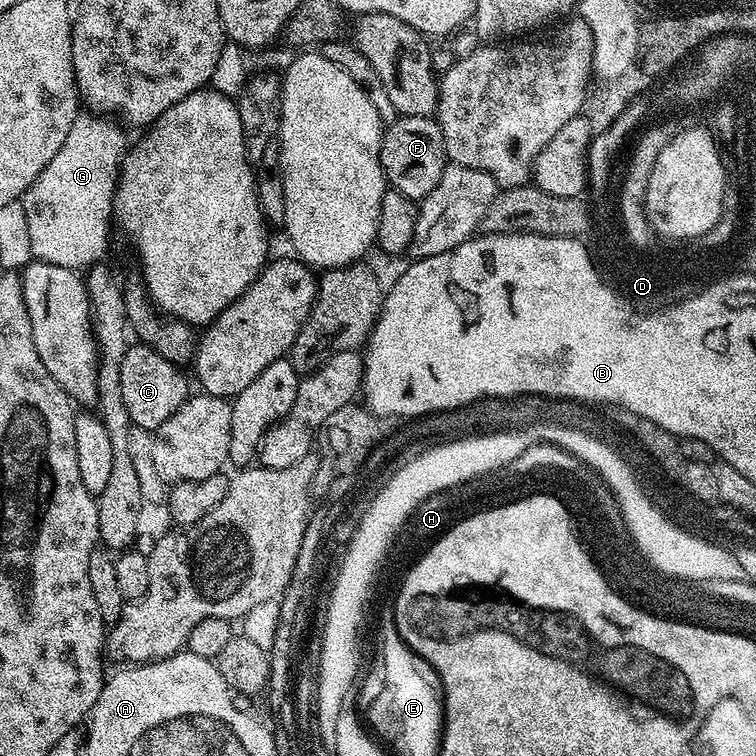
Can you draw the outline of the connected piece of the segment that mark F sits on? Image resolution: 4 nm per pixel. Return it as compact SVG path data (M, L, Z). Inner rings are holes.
M397 115L393 124L384 128L384 137L380 143L380 161L384 167L385 181L395 191L406 194L406 198L421 201L438 186L442 170L446 163L442 130L432 116Z

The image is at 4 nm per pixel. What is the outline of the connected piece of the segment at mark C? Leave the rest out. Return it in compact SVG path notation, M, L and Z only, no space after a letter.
M147 342L129 343L122 358L122 398L126 398L126 410L137 428L155 433L182 406L190 395L188 380L183 376L181 365L168 362Z

